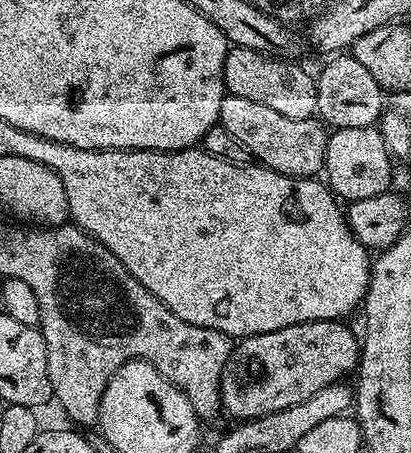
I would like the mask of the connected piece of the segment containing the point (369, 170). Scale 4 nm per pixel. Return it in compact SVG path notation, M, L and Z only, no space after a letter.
M345 127L334 130L327 138L325 181L336 198L347 203L373 199L373 195L388 192L393 185L393 158L378 128Z

